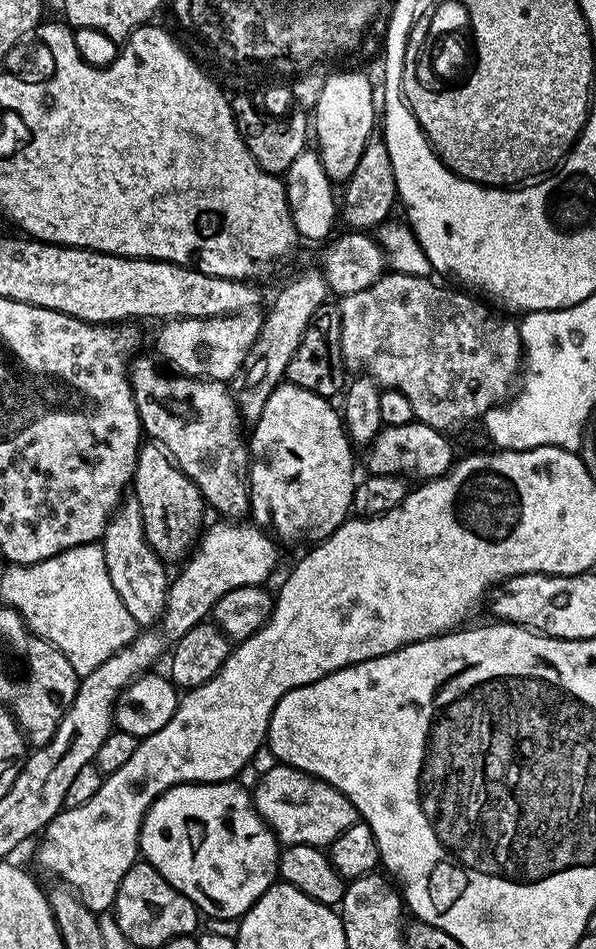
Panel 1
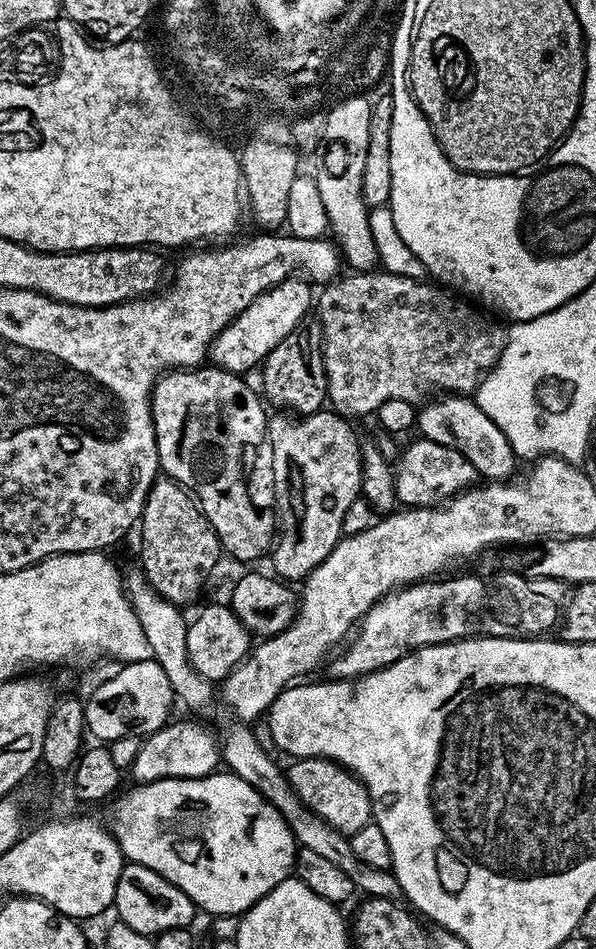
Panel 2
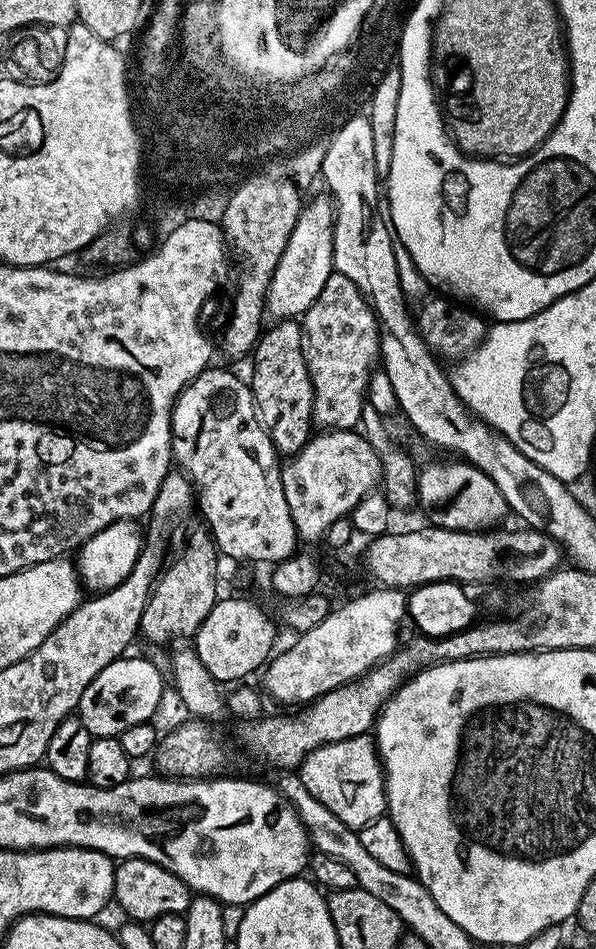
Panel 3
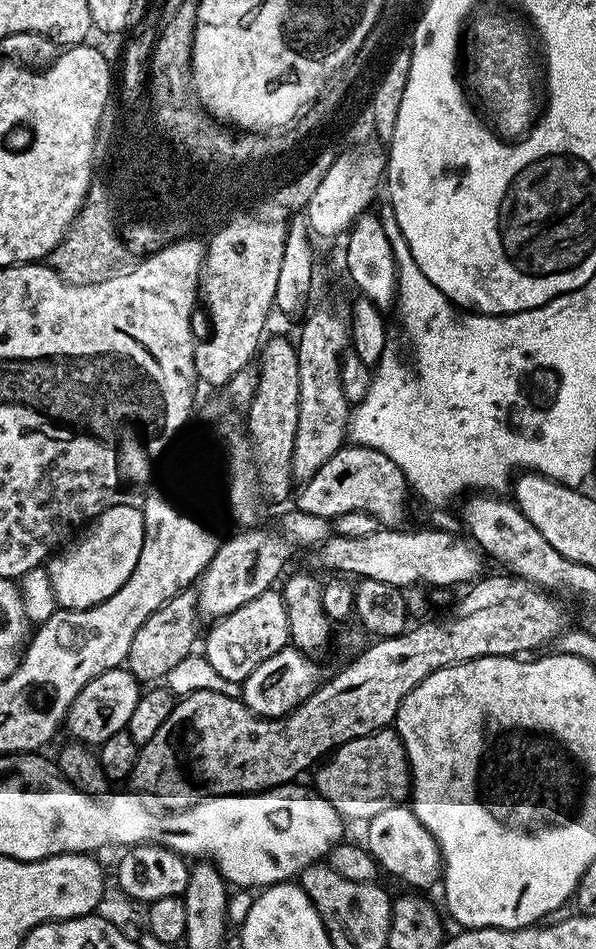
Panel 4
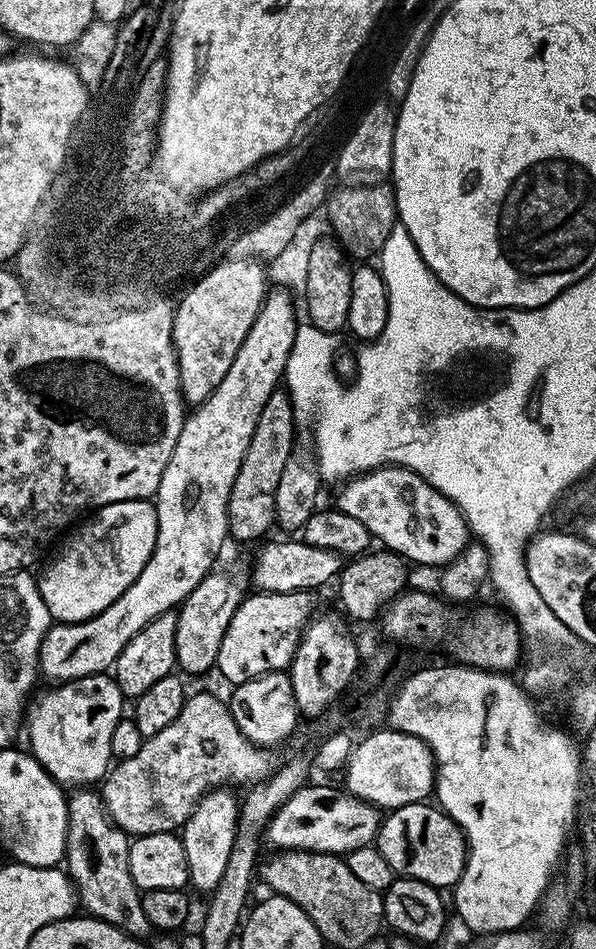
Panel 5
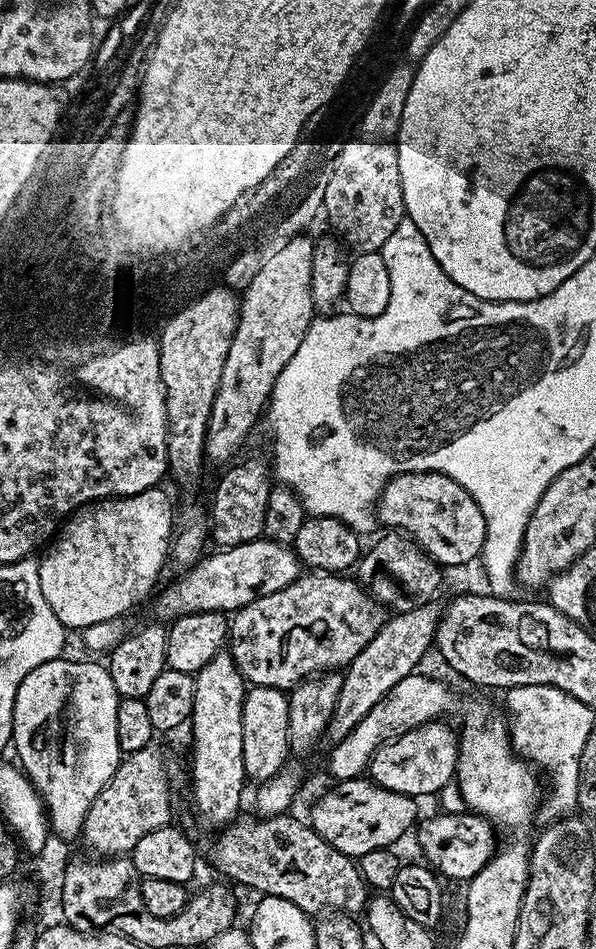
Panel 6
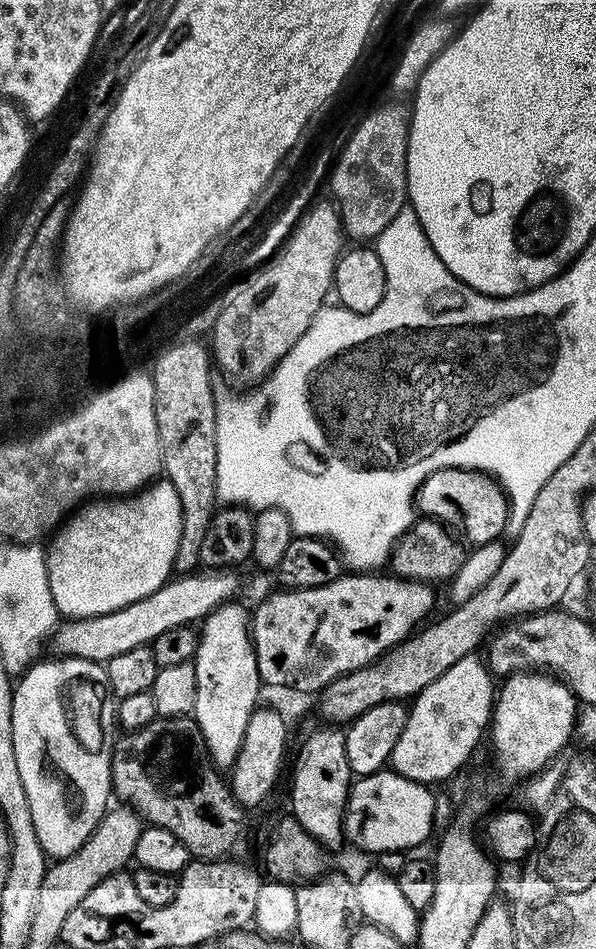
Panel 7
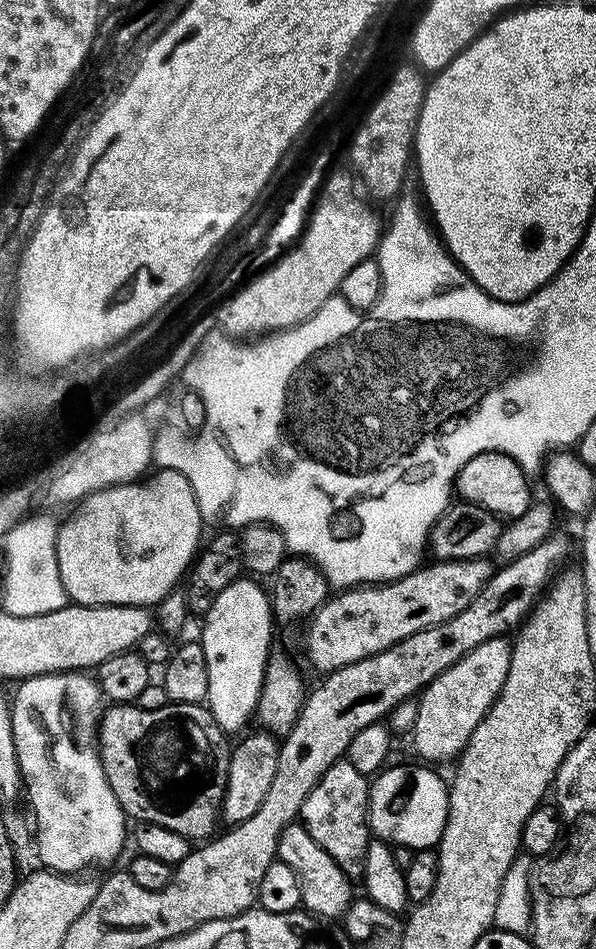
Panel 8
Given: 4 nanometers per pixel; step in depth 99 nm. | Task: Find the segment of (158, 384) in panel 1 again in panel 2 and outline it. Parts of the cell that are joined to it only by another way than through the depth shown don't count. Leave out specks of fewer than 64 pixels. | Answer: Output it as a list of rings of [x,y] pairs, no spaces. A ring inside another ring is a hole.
[[[197,366],[187,370],[173,370],[157,379],[156,384],[152,388],[152,421],[154,422],[154,430],[156,431],[156,445],[158,446],[158,458],[160,459],[160,472],[169,480],[176,480],[192,493],[200,509],[204,512],[204,517],[210,522],[210,526],[216,532],[216,536],[220,540],[220,547],[225,553],[228,552],[236,560],[256,560],[259,556],[267,557],[273,551],[274,541],[278,536],[278,520],[271,511],[259,512],[256,504],[252,501],[252,492],[248,489],[248,475],[252,472],[252,463],[256,460],[256,451],[263,445],[266,440],[268,431],[269,413],[264,413],[266,404],[263,399],[247,384],[243,375],[235,372],[226,372],[223,368],[215,366]]]

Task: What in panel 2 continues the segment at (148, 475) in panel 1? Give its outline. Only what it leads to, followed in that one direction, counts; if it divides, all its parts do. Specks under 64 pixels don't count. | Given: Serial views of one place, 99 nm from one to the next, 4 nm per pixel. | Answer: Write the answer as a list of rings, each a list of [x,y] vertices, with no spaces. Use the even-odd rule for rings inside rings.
[[[158,478],[148,490],[148,497],[144,503],[144,512],[138,521],[140,532],[140,564],[144,576],[147,577],[153,590],[172,604],[185,606],[192,604],[200,596],[208,575],[216,568],[216,563],[222,557],[220,540],[210,522],[204,517],[200,505],[196,503],[191,492],[182,487],[176,480]]]

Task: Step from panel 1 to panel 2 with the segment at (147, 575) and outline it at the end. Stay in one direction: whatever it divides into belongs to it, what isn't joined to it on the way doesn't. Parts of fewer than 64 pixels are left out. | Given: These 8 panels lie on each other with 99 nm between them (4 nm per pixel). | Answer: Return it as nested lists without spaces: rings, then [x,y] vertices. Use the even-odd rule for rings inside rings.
[[[135,570],[123,577],[124,586],[128,594],[128,600],[132,603],[134,614],[138,614],[138,622],[142,622],[142,632],[146,634],[146,642],[150,642],[150,650],[153,657],[166,670],[166,678],[170,678],[173,697],[180,700],[192,712],[204,712],[215,700],[218,700],[218,692],[214,689],[213,681],[202,678],[194,670],[194,666],[188,661],[186,650],[186,634],[188,633],[189,621],[177,605],[172,604],[166,598],[156,593],[143,571]]]

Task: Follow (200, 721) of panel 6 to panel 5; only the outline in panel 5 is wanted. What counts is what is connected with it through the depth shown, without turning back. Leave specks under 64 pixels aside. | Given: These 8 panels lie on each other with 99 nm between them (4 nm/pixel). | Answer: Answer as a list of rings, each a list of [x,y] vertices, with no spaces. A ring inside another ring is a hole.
[[[228,786],[213,788],[200,797],[194,806],[190,818],[184,823],[182,839],[186,850],[186,862],[188,863],[188,879],[191,887],[211,890],[222,882],[222,874],[226,874],[226,862],[230,862],[230,850],[234,850],[234,838],[236,837],[236,821],[238,819],[238,796]]]

